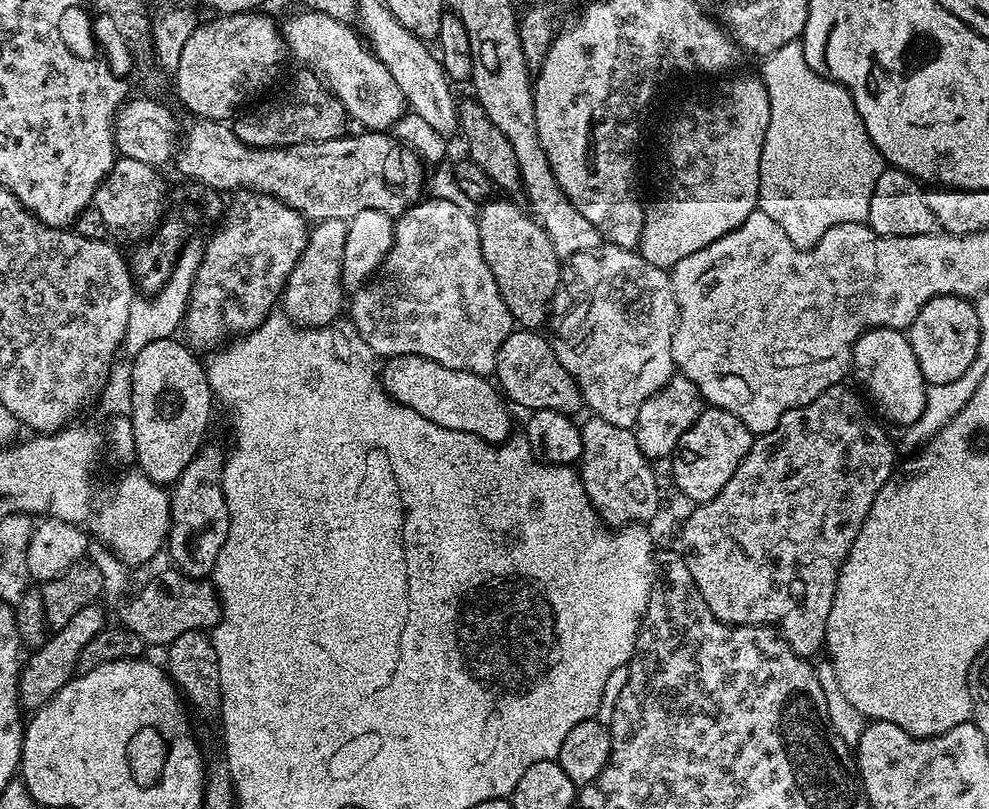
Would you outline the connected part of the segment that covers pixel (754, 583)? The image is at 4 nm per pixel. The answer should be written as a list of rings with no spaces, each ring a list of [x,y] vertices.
[[[843,383],[835,384],[834,387],[818,394],[814,402],[806,406],[798,406],[794,410],[786,410],[786,414],[782,414],[774,430],[757,435],[753,439],[752,449],[746,454],[742,466],[734,470],[734,478],[730,478],[730,482],[722,486],[722,490],[713,500],[705,504],[696,504],[693,512],[685,518],[684,525],[680,528],[681,546],[679,547],[682,549],[686,566],[690,570],[690,578],[694,578],[694,586],[698,586],[702,598],[706,598],[706,606],[710,606],[710,610],[720,621],[724,624],[775,626],[782,633],[786,643],[805,658],[812,658],[816,651],[824,648],[824,631],[826,622],[830,618],[830,606],[834,602],[840,571],[844,563],[848,561],[850,546],[854,538],[858,538],[858,530],[862,530],[862,522],[866,522],[866,514],[870,514],[870,506],[874,506],[874,498],[878,498],[878,490],[886,486],[886,482],[892,477],[898,464],[896,452],[892,449],[892,440],[884,433],[885,425],[873,415],[859,391],[851,392],[844,387]]]

